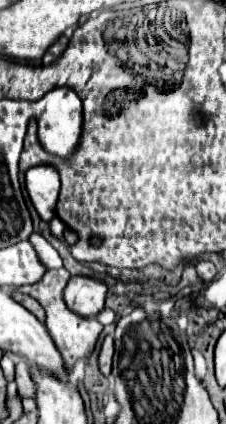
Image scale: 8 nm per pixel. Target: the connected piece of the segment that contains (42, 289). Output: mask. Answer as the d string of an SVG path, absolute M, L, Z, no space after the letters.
M65 268L47 270L39 282L29 284L29 286L21 286L19 290L21 290L23 294L29 294L31 298L35 298L37 302L43 304L45 314L47 314L45 326L49 328L49 334L53 336L53 342L57 344L57 348L59 348L59 352L61 352L61 356L63 356L63 360L65 360L65 366L71 368L79 358L85 358L85 356L89 356L89 354L93 352L95 342L97 342L97 338L99 338L103 326L97 322L97 318L85 320L85 318L77 316L75 312L71 312L71 310L65 306L65 302L63 302L63 288L65 288L67 280L69 280L69 272L67 272Z

